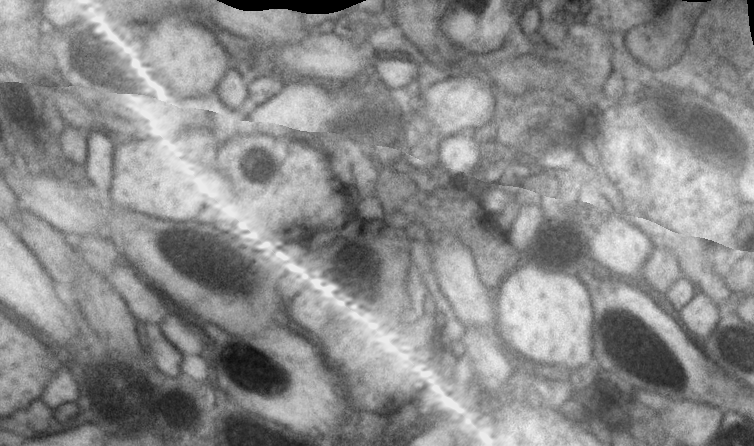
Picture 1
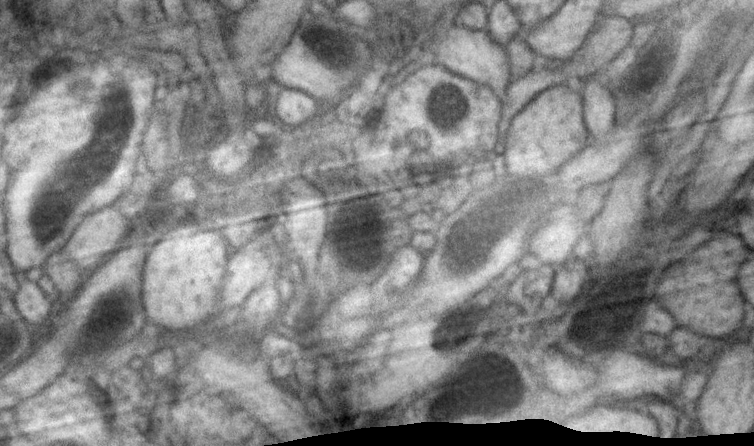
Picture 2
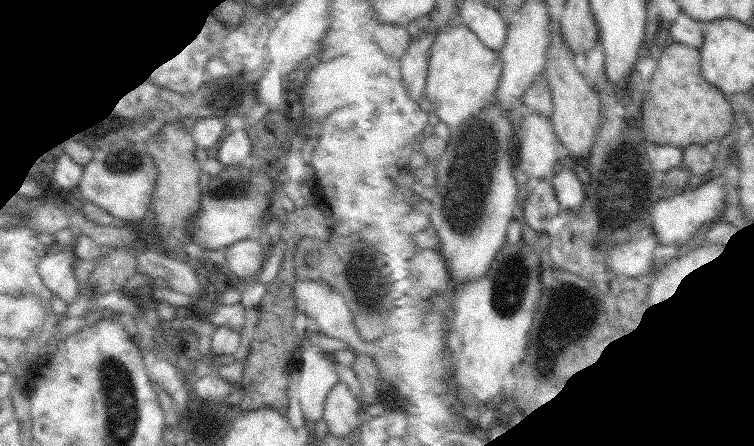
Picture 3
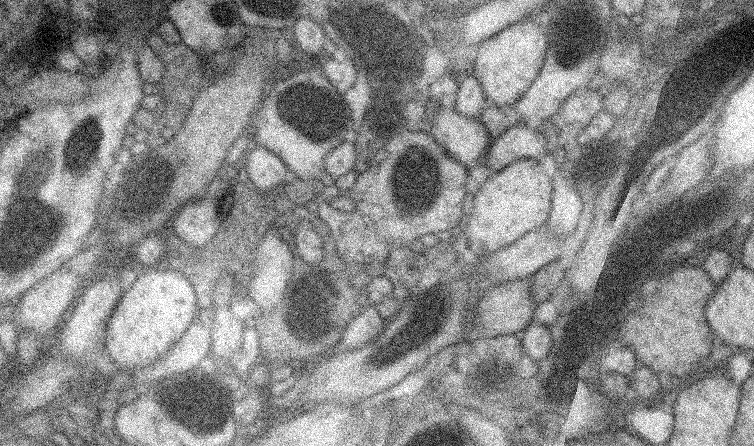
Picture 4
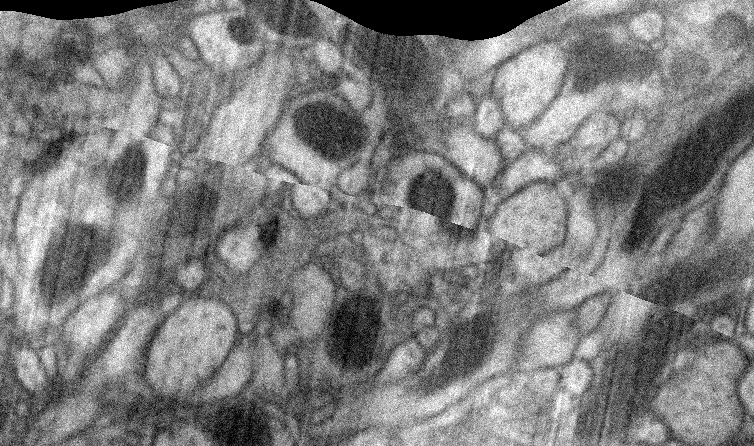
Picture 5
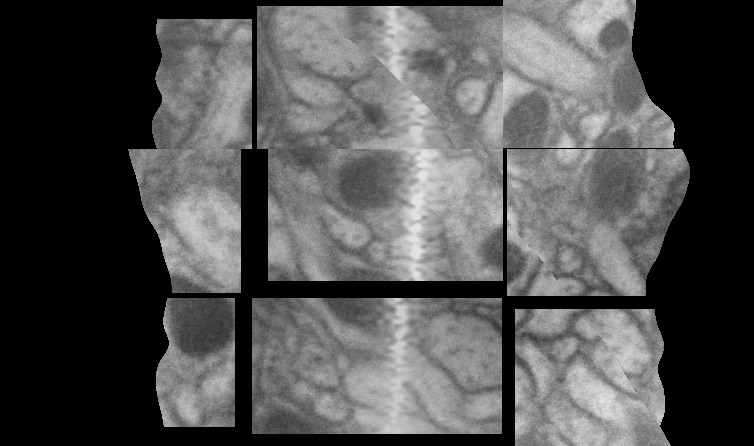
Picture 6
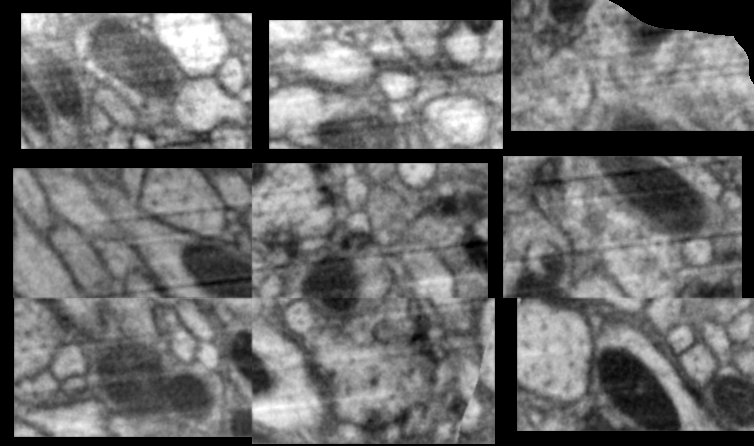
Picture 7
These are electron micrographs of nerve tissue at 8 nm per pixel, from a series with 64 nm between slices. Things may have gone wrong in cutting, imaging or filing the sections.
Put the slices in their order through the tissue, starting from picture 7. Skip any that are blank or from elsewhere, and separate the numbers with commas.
7, 1, 3, 2, 6, 5, 4

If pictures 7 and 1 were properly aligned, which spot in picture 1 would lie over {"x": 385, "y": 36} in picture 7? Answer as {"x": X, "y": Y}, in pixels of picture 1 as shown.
{"x": 382, "y": 25}

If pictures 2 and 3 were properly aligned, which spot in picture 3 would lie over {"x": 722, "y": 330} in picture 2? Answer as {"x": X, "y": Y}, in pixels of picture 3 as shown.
{"x": 720, "y": 129}

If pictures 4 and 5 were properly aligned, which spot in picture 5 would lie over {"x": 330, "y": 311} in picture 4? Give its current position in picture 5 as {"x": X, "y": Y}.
{"x": 371, "y": 341}

